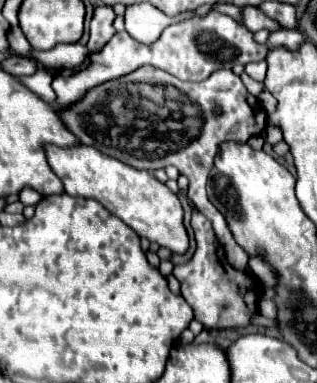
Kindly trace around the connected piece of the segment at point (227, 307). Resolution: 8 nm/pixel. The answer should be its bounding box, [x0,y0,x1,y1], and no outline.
[173,213,259,329]

